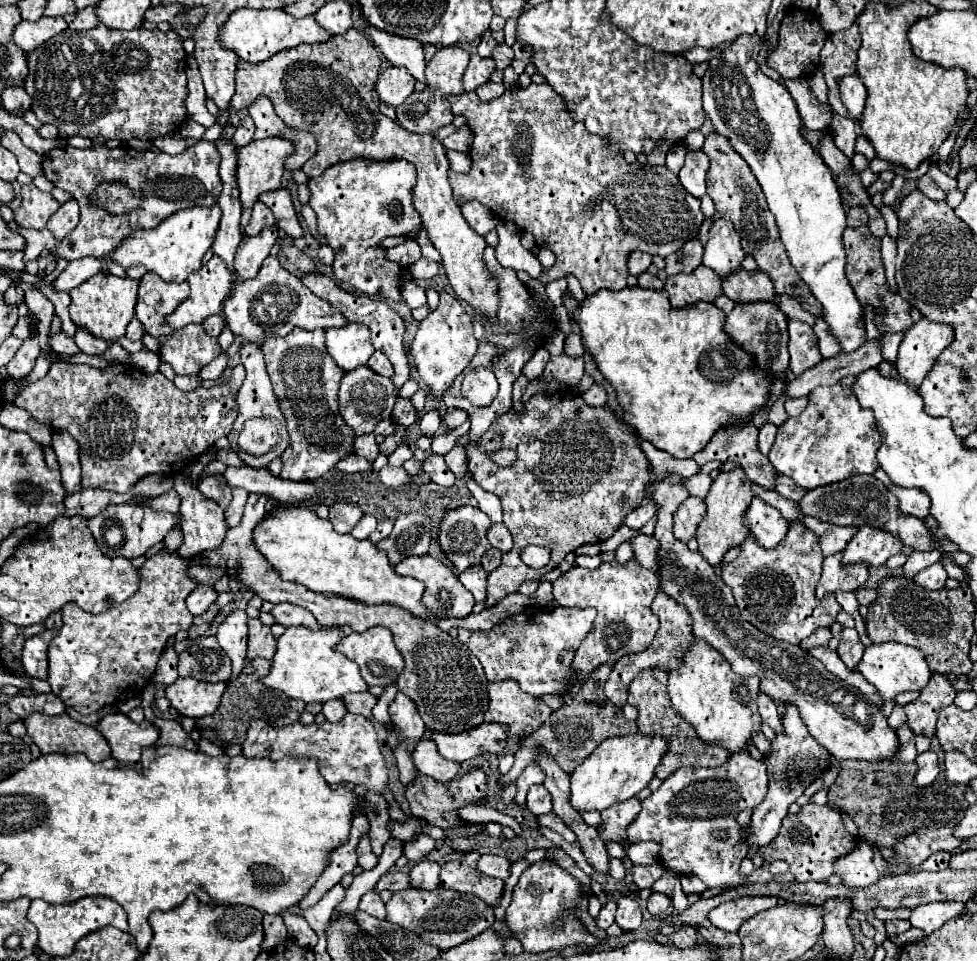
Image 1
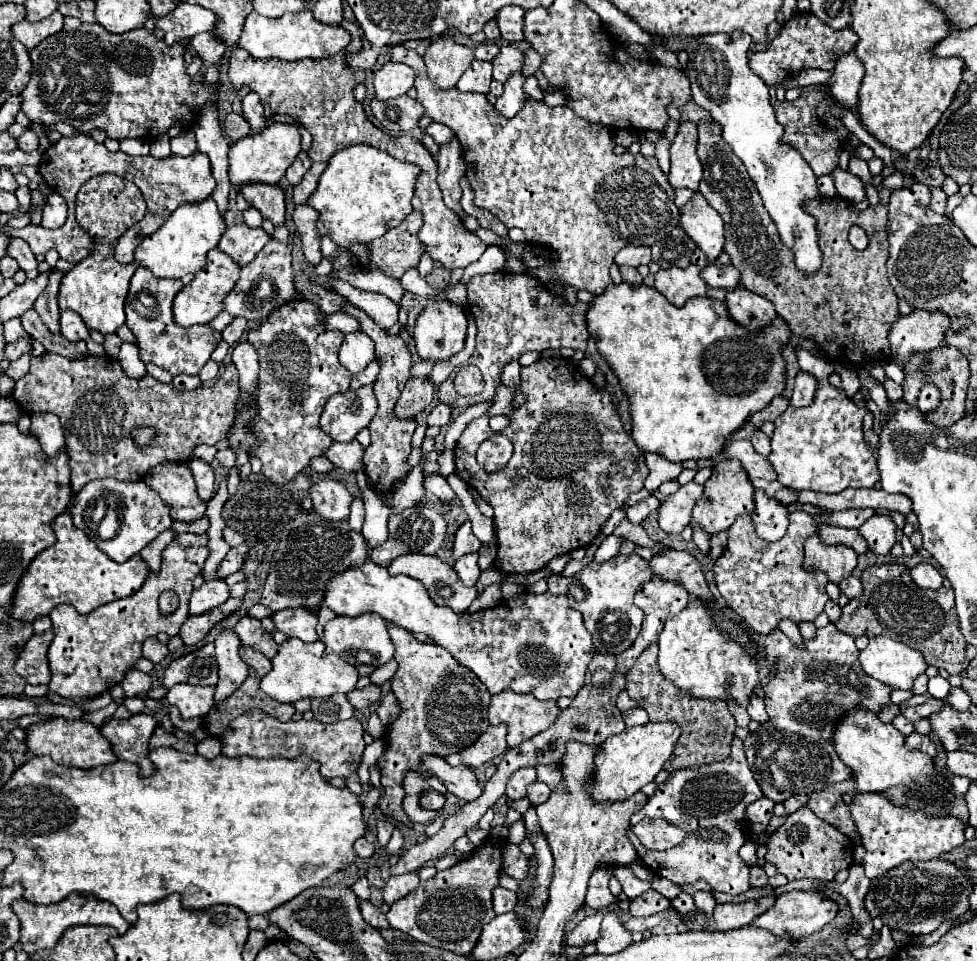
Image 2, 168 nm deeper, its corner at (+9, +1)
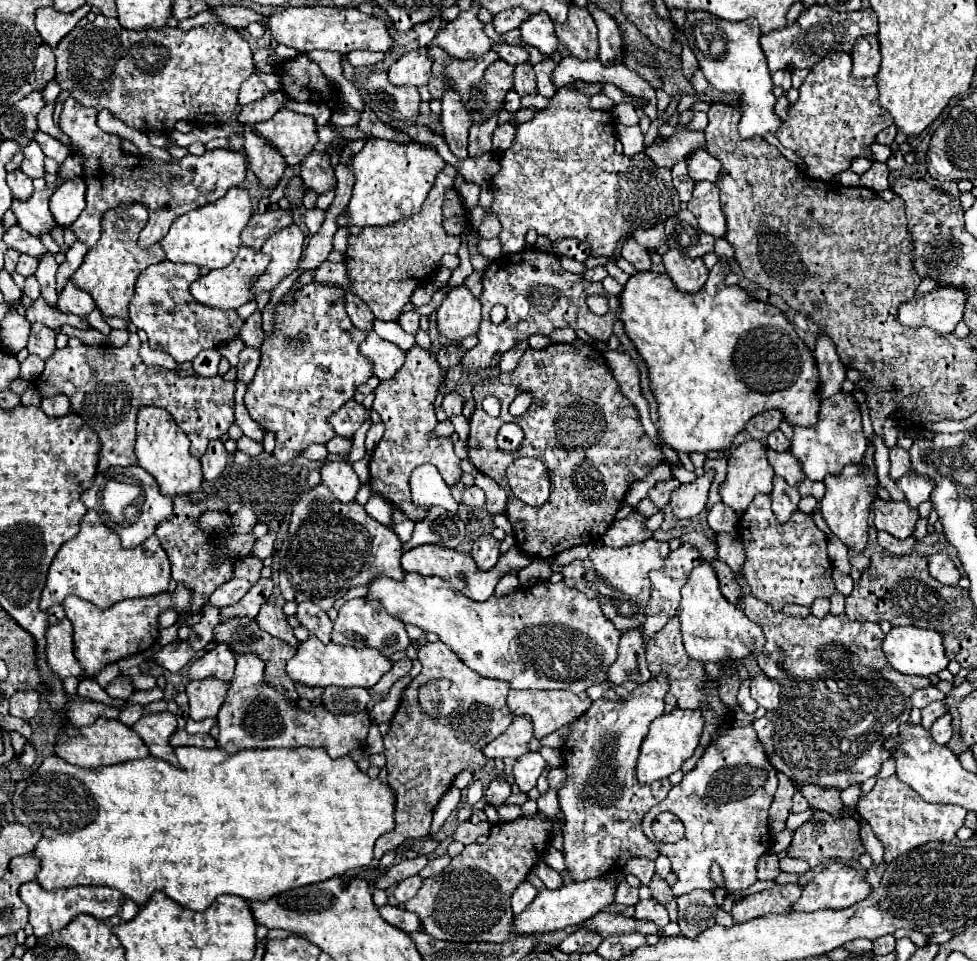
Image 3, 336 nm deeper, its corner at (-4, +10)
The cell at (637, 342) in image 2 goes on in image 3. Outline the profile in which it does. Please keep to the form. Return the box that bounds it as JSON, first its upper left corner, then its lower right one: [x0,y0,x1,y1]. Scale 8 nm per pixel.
[618,270,820,454]

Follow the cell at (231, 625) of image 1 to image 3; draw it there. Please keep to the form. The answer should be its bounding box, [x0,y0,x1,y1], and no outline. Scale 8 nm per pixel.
[218,652,370,758]

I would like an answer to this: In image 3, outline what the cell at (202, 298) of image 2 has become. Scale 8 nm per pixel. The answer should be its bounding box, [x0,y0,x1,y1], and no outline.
[190,246,268,310]

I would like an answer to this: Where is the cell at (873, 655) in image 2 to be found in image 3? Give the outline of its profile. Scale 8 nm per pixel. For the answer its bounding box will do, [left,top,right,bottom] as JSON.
[882,626,948,676]

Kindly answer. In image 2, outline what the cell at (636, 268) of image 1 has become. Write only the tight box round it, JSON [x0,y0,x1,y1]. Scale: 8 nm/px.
[615,245,651,267]

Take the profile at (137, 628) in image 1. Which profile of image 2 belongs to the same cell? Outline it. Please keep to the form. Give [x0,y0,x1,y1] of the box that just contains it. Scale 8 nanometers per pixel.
[49,541,209,701]

